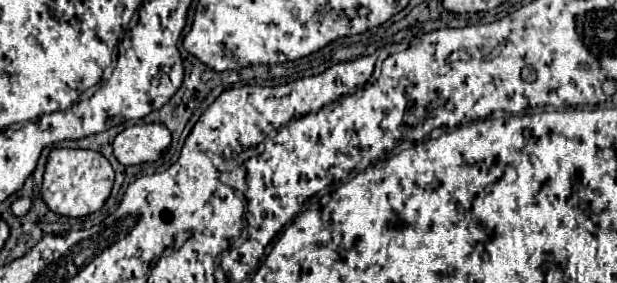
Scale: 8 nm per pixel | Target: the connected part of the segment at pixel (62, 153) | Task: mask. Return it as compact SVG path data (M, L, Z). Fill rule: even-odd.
M52 149L44 171L42 197L54 213L82 217L98 211L106 203L112 191L112 181L114 169L102 153L92 149Z

